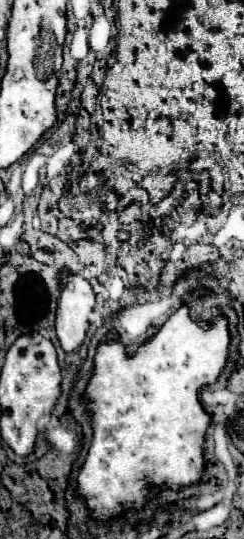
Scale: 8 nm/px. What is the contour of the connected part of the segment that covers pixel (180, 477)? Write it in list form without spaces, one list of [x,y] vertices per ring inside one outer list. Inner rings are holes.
[[[180,307],[132,357],[126,355],[124,345],[118,343],[114,335],[108,335],[108,341],[98,347],[94,375],[86,387],[94,439],[78,475],[78,495],[86,497],[94,517],[110,519],[128,507],[144,505],[144,499],[152,493],[152,489],[148,489],[150,485],[186,487],[200,479],[204,471],[202,443],[210,425],[210,415],[202,409],[198,391],[206,383],[218,379],[228,359],[228,341],[228,321],[224,317],[216,317],[212,325],[208,325],[192,321],[188,307]]]

